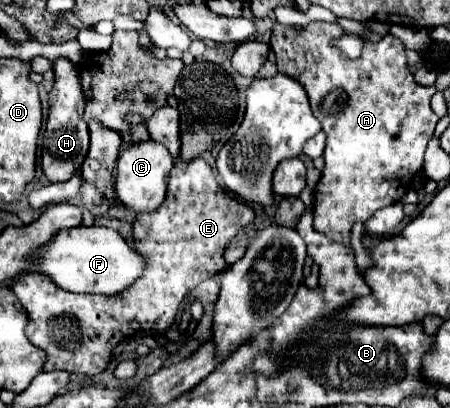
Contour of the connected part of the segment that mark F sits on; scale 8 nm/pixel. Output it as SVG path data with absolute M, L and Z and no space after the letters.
M77 226L61 230L55 240L41 248L39 262L31 272L47 274L59 288L83 294L117 294L129 288L143 272L147 260L127 246L125 238L105 226Z

